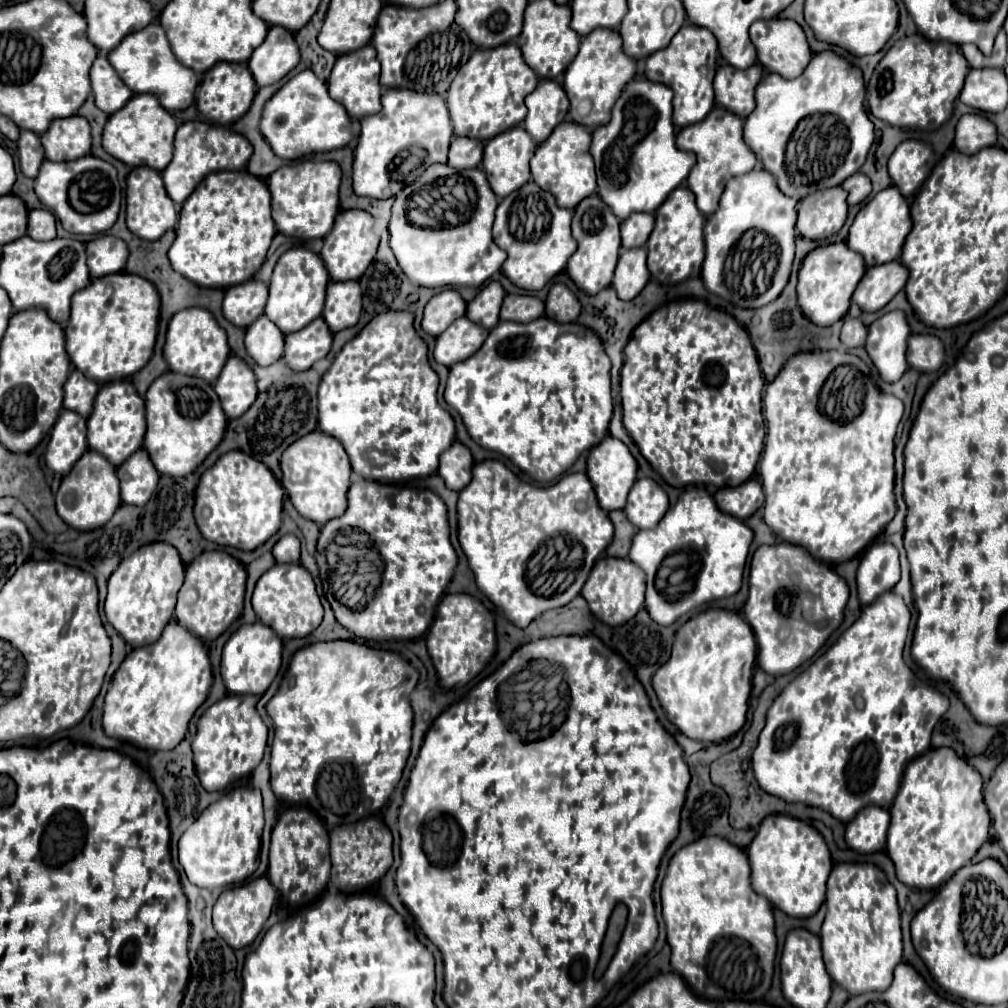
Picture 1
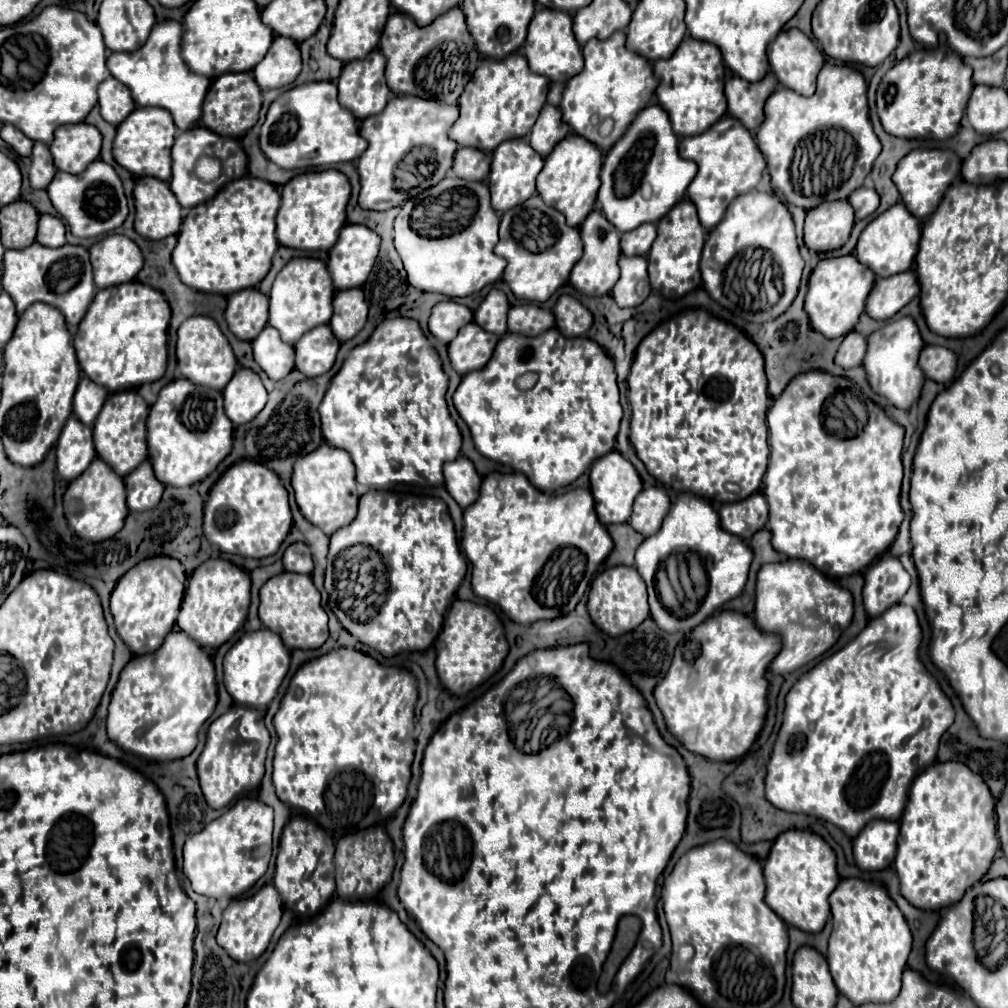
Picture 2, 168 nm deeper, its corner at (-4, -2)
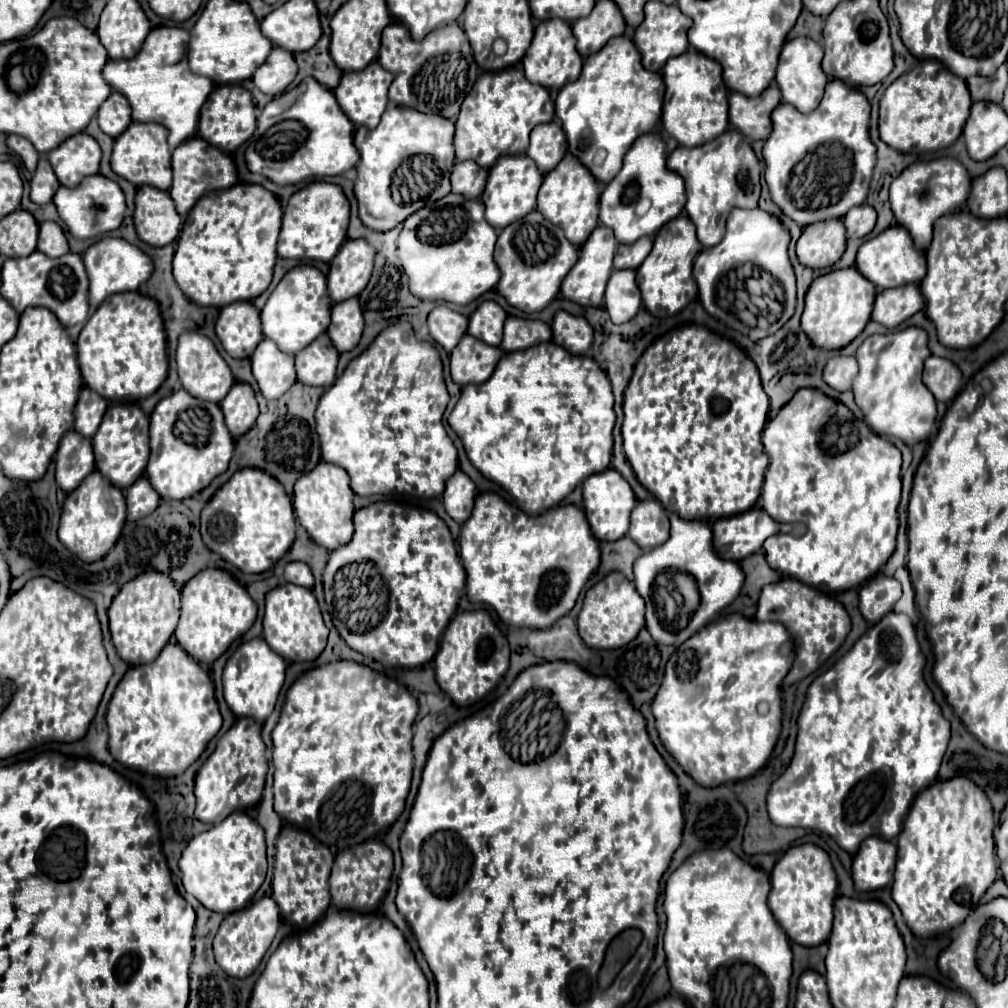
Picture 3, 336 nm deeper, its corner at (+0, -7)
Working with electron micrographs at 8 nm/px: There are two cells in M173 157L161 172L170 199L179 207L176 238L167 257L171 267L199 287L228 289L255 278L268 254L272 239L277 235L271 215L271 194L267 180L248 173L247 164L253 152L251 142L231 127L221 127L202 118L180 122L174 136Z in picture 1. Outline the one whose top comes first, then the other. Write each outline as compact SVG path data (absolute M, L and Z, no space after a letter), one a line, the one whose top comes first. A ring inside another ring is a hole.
M202 118L180 122L173 144L172 160L161 176L168 196L179 208L208 174L246 169L253 152L251 142L243 134L236 133L229 126L214 125Z
M246 169L208 174L178 212L176 238L168 250L167 257L177 273L203 288L225 290L255 278L256 272L266 259L273 237L277 235L271 215L271 194L267 180L253 177Z

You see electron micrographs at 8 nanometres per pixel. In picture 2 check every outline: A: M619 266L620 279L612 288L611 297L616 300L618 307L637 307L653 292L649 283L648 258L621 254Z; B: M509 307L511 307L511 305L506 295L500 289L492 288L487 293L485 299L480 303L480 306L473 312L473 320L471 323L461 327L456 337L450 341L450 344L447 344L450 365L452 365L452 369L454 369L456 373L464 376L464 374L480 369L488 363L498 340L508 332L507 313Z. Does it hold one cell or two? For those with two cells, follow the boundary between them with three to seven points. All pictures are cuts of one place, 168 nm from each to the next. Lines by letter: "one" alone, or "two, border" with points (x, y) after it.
A: one
B: two, border (473, 319), (479, 326), (500, 337)

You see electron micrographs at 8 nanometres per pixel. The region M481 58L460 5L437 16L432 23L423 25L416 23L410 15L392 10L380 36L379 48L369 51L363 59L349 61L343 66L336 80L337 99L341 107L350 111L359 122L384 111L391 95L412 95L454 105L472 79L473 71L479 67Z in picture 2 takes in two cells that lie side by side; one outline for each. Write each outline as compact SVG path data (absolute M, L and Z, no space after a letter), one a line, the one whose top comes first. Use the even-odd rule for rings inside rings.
M460 5L437 16L432 23L423 25L416 23L410 15L392 10L380 36L379 50L386 59L385 83L391 89L392 95L412 95L452 105L457 104L482 58L468 31Z
M379 48L369 51L363 59L349 61L343 66L343 70L337 82L337 99L343 109L350 111L359 122L378 115L384 111L389 98L392 95L391 89L385 83L386 59Z

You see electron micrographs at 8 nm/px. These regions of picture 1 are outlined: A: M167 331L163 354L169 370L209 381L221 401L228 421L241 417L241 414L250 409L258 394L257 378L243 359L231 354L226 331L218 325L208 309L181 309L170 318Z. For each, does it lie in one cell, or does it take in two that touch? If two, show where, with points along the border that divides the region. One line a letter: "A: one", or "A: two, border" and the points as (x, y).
A: two, border (231, 354), (226, 359), (212, 385)

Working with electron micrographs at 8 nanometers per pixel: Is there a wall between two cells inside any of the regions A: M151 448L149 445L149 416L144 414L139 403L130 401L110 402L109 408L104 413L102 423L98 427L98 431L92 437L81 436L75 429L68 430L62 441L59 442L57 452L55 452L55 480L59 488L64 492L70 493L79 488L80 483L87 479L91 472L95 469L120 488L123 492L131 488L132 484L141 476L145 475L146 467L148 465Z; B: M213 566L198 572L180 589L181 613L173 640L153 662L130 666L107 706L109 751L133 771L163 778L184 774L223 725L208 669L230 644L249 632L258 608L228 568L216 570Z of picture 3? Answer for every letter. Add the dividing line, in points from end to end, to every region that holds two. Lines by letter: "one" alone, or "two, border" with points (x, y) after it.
A: two, border (92, 439), (92, 452), (96, 468)
B: two, border (173, 639), (193, 659), (208, 668)

